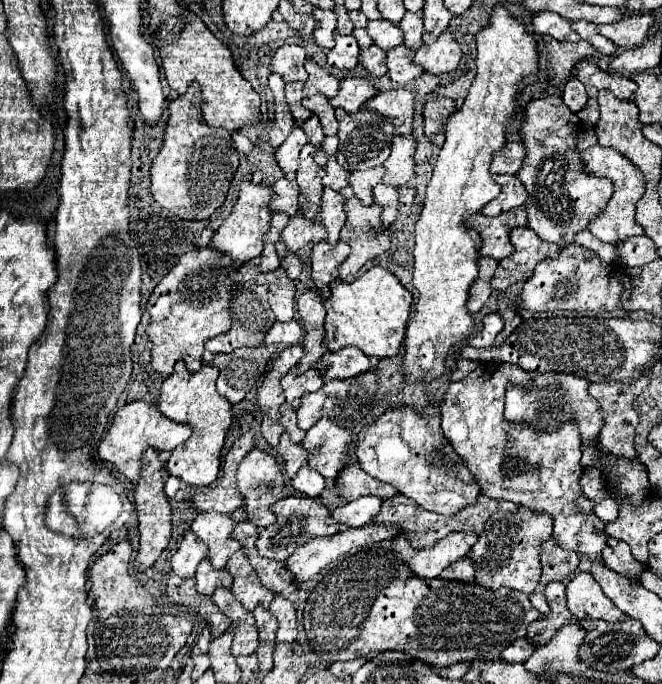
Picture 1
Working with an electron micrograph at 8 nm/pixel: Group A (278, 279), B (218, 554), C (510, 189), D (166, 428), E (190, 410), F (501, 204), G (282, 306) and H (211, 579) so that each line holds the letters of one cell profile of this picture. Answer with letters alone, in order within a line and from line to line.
A G
B
C F
D
E
H

